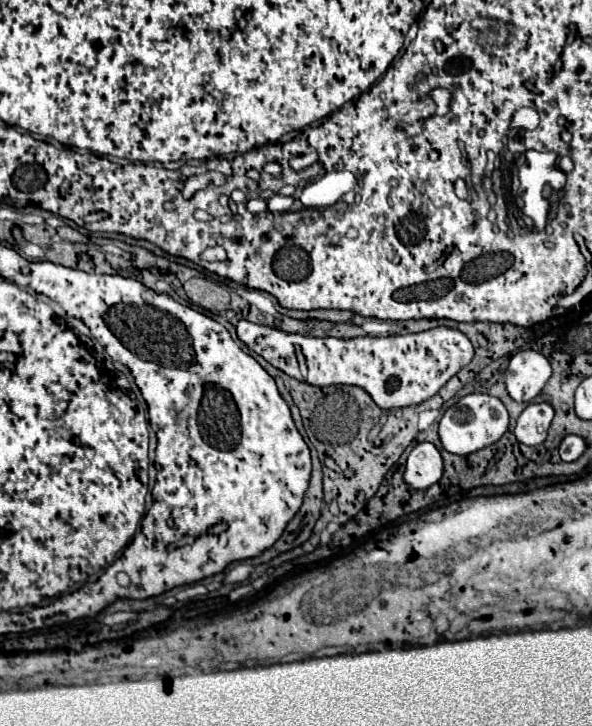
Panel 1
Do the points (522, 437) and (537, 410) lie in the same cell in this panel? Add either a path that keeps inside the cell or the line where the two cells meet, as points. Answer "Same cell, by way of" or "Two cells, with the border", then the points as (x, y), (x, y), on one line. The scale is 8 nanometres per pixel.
Same cell, by way of (531, 423)

